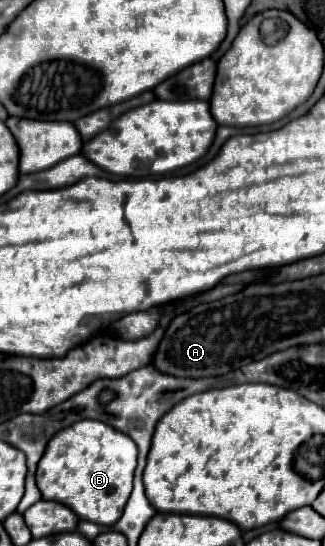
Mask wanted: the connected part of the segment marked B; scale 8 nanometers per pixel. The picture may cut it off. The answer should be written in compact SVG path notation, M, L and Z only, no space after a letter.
M80 420L48 442L44 458L38 462L36 484L44 500L64 502L82 520L112 526L120 520L130 498L136 456L138 448L124 432L100 420Z

